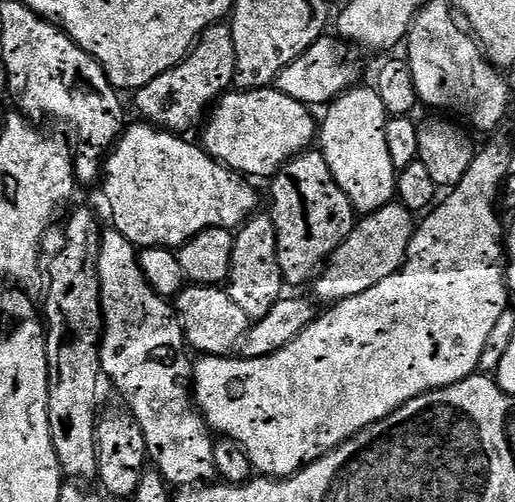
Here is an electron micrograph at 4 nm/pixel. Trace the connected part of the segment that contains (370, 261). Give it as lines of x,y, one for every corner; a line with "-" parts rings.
397,202
367,213
359,219
348,238
338,247
313,283
315,297
324,304
335,304
363,293
396,273
406,260
408,246
414,237
415,215

